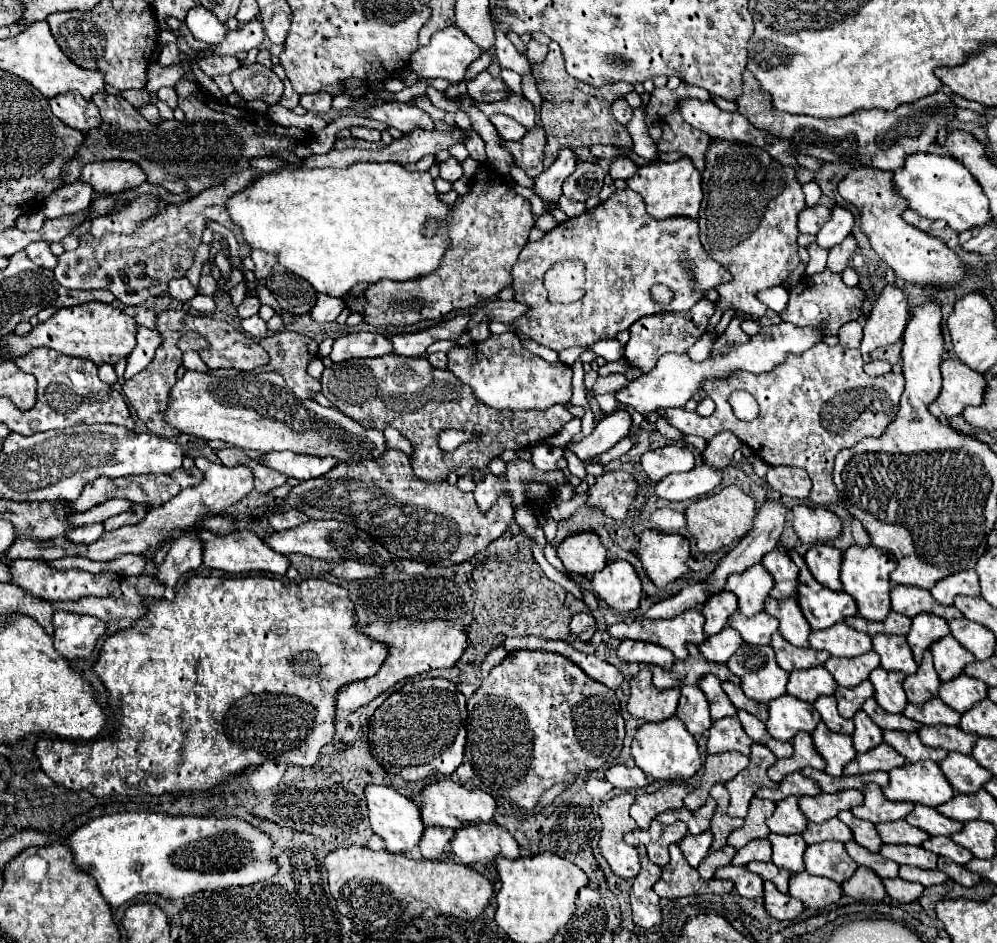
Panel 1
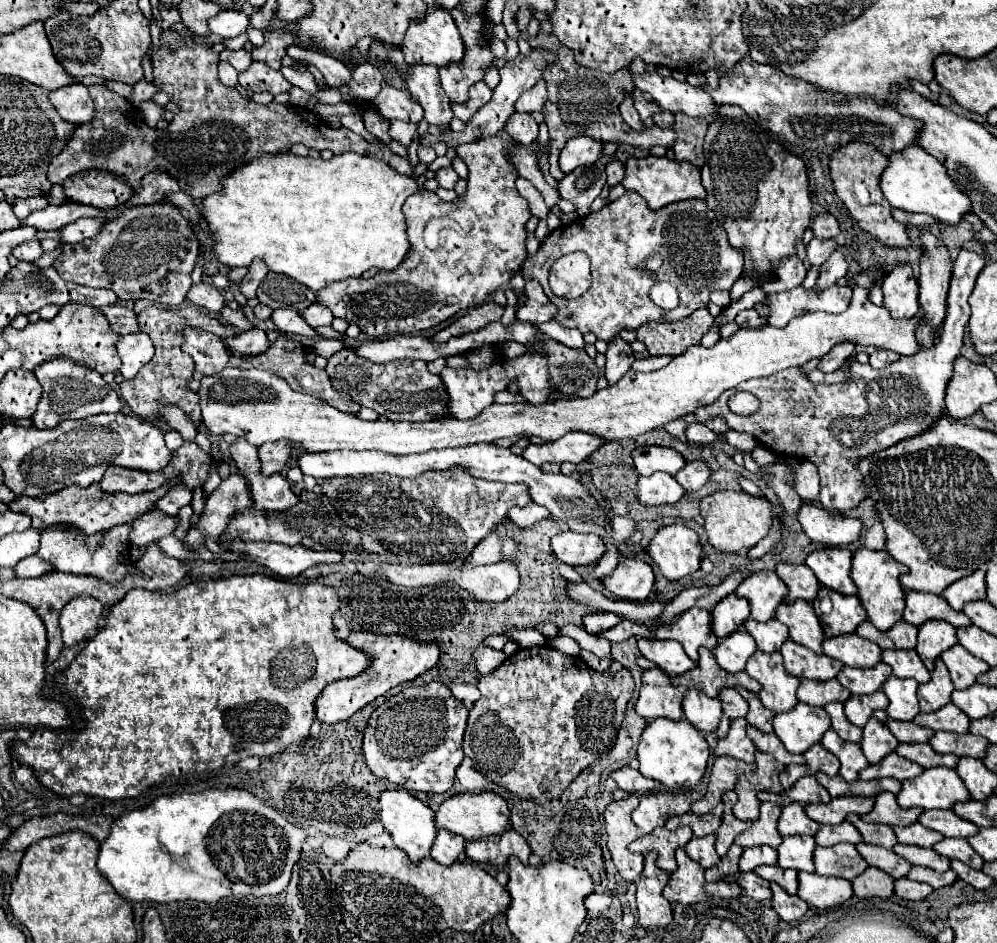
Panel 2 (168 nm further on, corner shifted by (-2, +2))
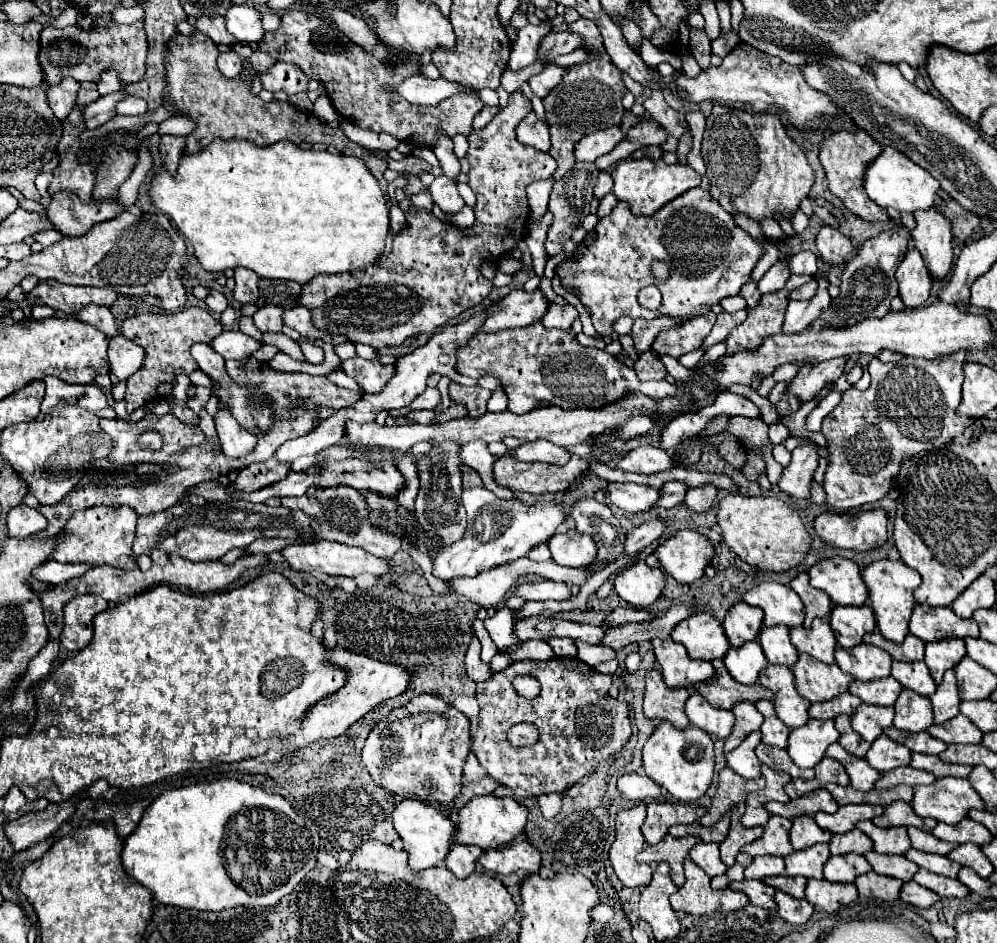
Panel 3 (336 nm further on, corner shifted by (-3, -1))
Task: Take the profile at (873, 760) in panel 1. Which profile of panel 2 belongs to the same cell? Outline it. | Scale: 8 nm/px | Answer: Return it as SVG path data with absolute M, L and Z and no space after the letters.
M895 752L889 754L889 758L887 758L885 762L881 760L881 764L877 764L877 766L879 766L879 776L881 776L881 778L891 776L891 778L897 778L897 780L901 780L901 782L903 782L903 780L917 778L917 776L923 774L923 768L921 768L919 764L905 760L905 758L897 756Z

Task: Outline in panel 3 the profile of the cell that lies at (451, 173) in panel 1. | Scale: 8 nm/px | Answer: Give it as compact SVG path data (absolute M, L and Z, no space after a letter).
M440 175L434 179L434 183L430 185L430 193L434 203L440 205L444 213L456 213L464 207L464 199L460 197L456 183L446 175Z

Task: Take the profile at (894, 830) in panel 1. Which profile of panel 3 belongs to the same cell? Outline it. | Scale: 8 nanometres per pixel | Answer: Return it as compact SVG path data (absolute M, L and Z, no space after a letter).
M908 827L908 835L910 835L910 843L912 843L912 847L918 849L918 851L938 853L938 855L948 855L950 849L956 847L954 843L936 839L934 835L930 835L930 833L922 831L922 829L916 829L916 827Z

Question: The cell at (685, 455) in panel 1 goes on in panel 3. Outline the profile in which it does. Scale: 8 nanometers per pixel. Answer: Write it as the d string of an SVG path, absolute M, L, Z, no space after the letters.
M644 443L638 449L622 455L618 459L616 467L622 471L630 471L630 473L654 475L654 473L662 473L662 471L676 467L676 463L664 449L658 449L658 447Z

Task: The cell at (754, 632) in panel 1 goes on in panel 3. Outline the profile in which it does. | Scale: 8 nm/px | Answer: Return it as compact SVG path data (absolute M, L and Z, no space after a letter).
M786 625L764 627L762 633L758 633L758 639L756 641L762 645L764 655L766 655L768 663L772 663L772 665L792 667L794 665L794 659L798 659L798 651L790 643L788 627Z

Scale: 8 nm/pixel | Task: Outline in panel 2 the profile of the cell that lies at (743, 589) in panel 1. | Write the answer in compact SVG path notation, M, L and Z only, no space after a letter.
M757 572L739 584L735 594L749 600L751 618L767 622L775 616L777 606L785 600L789 590L775 572Z

